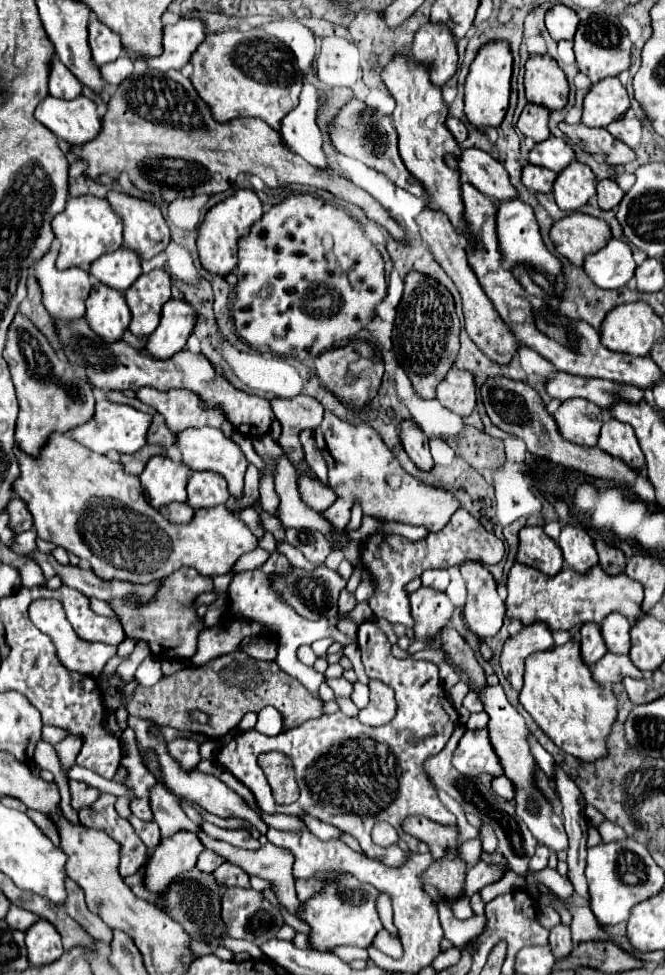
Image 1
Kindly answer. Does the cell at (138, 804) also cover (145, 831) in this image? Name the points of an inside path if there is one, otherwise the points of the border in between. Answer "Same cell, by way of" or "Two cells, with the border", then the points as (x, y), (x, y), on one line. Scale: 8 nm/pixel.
Two cells, with the border (133, 816), (138, 817), (139, 819), (142, 819), (146, 822), (151, 822), (154, 820)

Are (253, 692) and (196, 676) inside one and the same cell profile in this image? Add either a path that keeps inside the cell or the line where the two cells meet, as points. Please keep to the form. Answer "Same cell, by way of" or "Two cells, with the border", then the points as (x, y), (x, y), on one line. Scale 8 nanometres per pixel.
Same cell, by way of (225, 680)

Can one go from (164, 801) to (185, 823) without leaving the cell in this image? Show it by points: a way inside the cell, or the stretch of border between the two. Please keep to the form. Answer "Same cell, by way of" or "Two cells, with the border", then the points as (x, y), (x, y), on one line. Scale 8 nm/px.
Same cell, by way of (174, 812)

